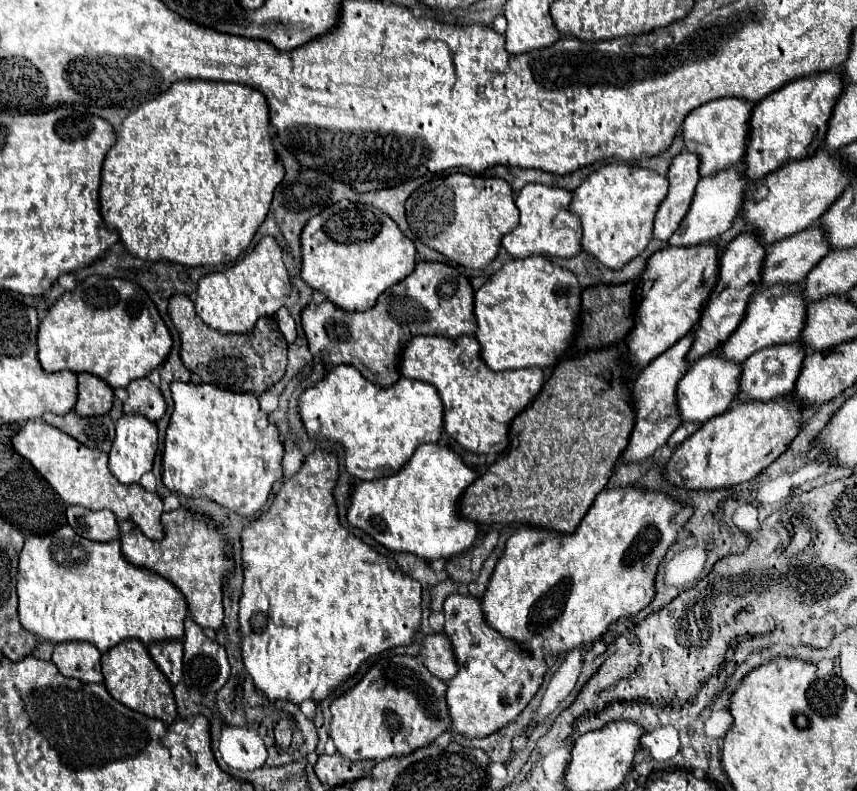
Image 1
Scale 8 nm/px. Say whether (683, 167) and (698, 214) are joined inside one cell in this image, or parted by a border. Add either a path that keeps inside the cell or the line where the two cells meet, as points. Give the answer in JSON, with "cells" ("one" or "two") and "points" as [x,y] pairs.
{"cells":"two","points":[[668,241],[670,236],[680,226],[684,216],[688,213],[696,186],[701,179]]}

